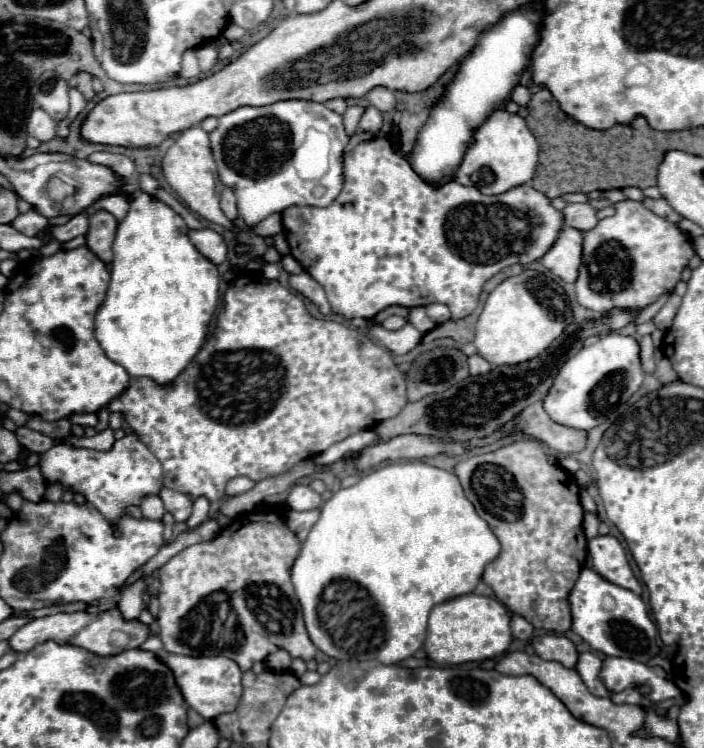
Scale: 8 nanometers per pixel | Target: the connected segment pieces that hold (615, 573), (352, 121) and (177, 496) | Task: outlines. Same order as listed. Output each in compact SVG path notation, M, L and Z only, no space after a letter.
M598 535L592 541L588 541L588 553L594 561L594 571L604 577L606 581L630 589L636 595L642 593L642 585L634 577L626 553L620 545L620 541L612 535Z
M348 107L346 109L346 113L344 113L344 127L346 127L348 135L354 135L362 113L364 113L364 107Z
M164 487L160 491L160 499L164 501L166 511L170 511L174 515L176 521L186 521L192 513L192 497L180 493L180 491L170 491L168 487Z

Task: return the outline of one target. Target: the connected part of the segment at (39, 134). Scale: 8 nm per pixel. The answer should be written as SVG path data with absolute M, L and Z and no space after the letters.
M34 109L30 113L30 119L28 119L28 135L36 137L40 143L50 141L56 135L54 133L54 127L56 127L56 121L50 119L50 115L46 115L46 111Z

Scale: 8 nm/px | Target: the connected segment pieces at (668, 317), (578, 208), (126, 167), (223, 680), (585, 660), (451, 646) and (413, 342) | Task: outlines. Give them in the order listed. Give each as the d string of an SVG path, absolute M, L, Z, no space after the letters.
M672 293L670 299L666 301L666 305L654 315L654 323L656 323L656 327L662 329L662 331L666 331L666 329L672 325L678 307L680 307L680 297L678 297L676 293Z
M570 203L562 209L562 215L564 215L564 225L574 227L578 231L588 231L598 223L596 209L590 207L588 203Z
M92 153L88 157L92 163L100 163L100 165L108 165L112 167L118 175L126 177L128 181L132 181L136 177L136 167L134 163L126 157L126 155L114 155L114 153Z
M166 651L158 653L158 657L174 671L176 683L182 689L186 705L198 711L204 719L212 721L222 713L230 713L236 709L242 697L242 671L234 659L226 659L224 655L214 657L190 657L190 655L170 655Z
M580 653L578 655L576 671L580 673L580 677L586 683L588 691L592 695L598 695L598 697L610 697L610 691L602 685L600 677L598 677L600 667L602 667L602 659L598 655L592 655L592 653Z
M468 593L440 603L430 611L424 651L438 665L460 665L500 657L508 651L510 641L512 633L508 609L498 599Z
M406 323L398 331L386 331L384 327L374 325L374 327L370 327L370 337L374 337L378 343L382 343L394 355L404 355L420 343L423 335L418 329L414 329L412 323Z

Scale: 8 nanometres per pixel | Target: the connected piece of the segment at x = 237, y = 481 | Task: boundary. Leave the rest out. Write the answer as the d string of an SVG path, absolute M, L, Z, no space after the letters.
M238 475L238 477L232 477L228 483L226 483L226 489L224 489L224 496L234 496L244 493L250 490L255 485L250 478L244 475Z

